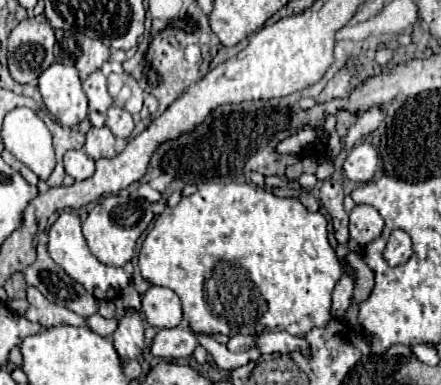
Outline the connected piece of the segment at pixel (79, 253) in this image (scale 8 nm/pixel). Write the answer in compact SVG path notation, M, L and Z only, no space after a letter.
M62 212L58 216L58 220L52 224L50 232L48 232L48 254L50 258L66 272L70 274L70 278L74 278L76 282L80 282L94 298L98 300L116 300L120 296L120 292L128 286L130 278L128 274L124 272L124 268L116 268L116 266L106 266L102 262L98 262L88 244L86 244L86 238L82 234L82 228L80 228L80 218L76 214L70 214L70 212Z

